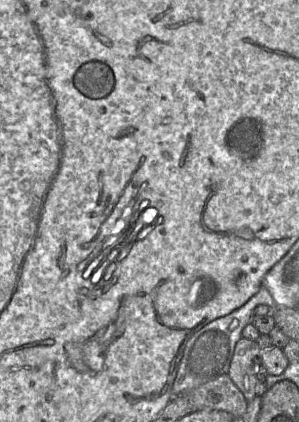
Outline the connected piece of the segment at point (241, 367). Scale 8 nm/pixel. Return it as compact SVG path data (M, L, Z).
M242 337L235 345L230 363L228 375L248 402L256 396L256 374L261 365L261 352L256 341Z

